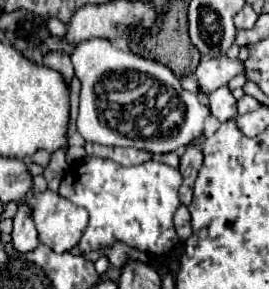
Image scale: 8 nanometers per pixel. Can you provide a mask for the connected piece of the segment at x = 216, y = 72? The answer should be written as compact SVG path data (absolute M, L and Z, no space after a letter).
M213 58L213 60L201 60L195 70L195 80L199 84L199 94L211 94L221 86L227 86L227 82L243 72L243 64L239 60Z

